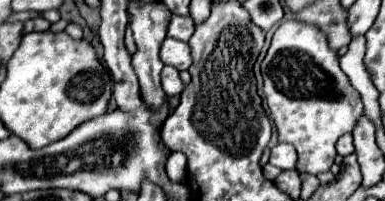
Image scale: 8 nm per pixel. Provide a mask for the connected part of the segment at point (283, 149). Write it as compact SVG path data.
M279 143L277 147L271 149L269 163L279 167L279 169L283 169L283 171L295 169L295 165L297 165L297 151L293 151L293 145L289 145L289 143Z

